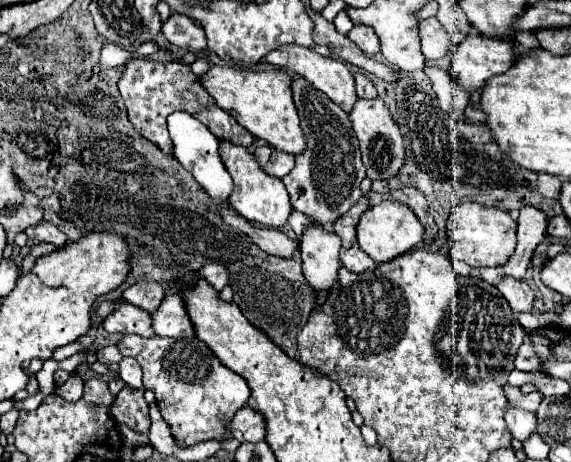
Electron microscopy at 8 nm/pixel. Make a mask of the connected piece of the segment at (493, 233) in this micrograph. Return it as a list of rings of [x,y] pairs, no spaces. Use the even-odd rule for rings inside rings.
[[[463,202],[451,208],[447,220],[447,244],[451,260],[465,262],[469,266],[503,266],[515,250],[517,222],[509,212],[499,208],[485,208],[475,202]]]

